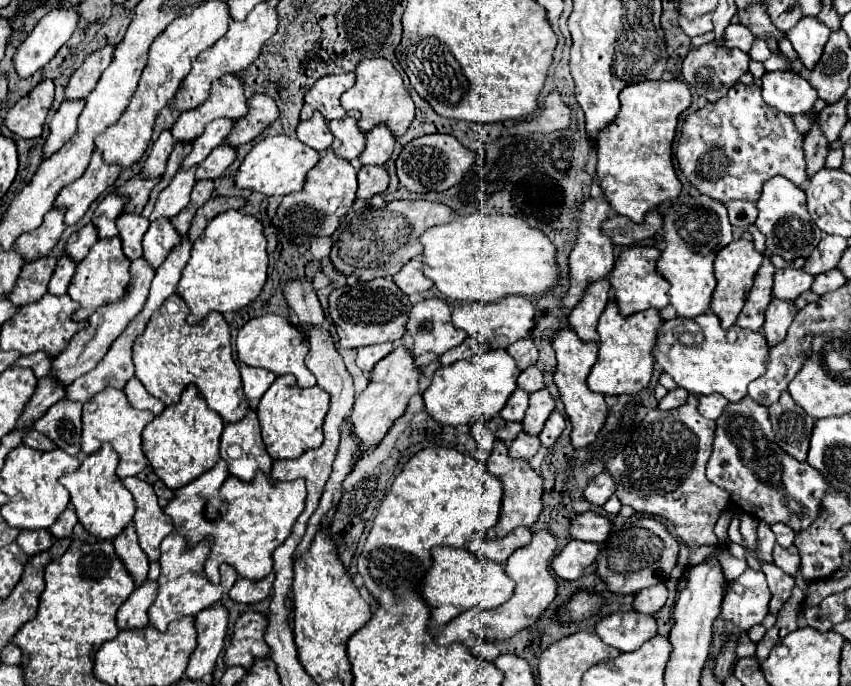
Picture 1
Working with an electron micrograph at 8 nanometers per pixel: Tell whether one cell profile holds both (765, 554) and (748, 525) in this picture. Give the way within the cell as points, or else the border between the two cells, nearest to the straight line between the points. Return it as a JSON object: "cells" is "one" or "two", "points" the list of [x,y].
{"cells":"two","points":[[753,550],[755,549],[755,544],[757,543],[758,521]]}

